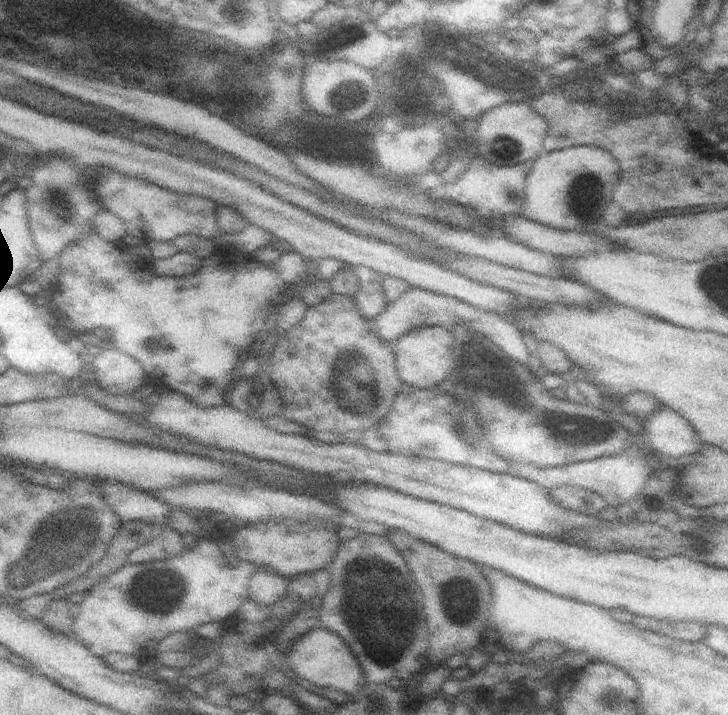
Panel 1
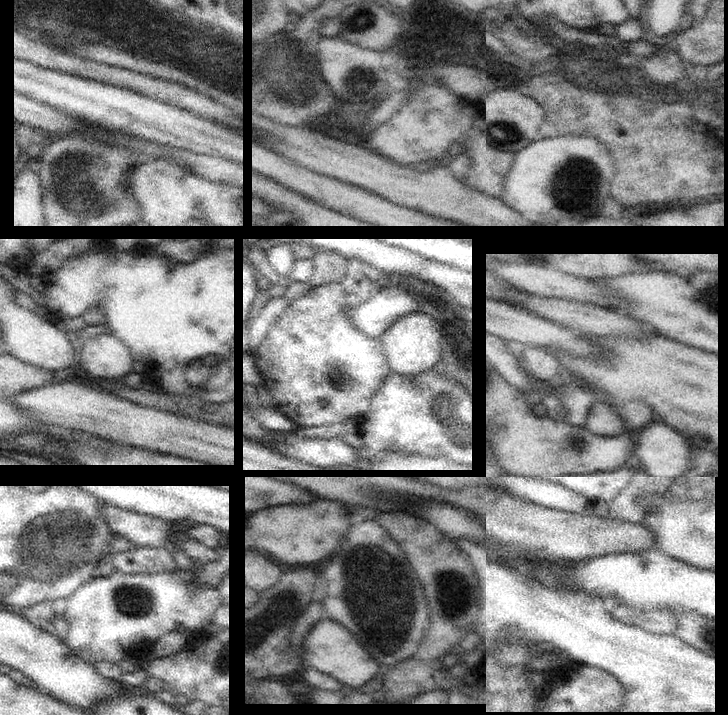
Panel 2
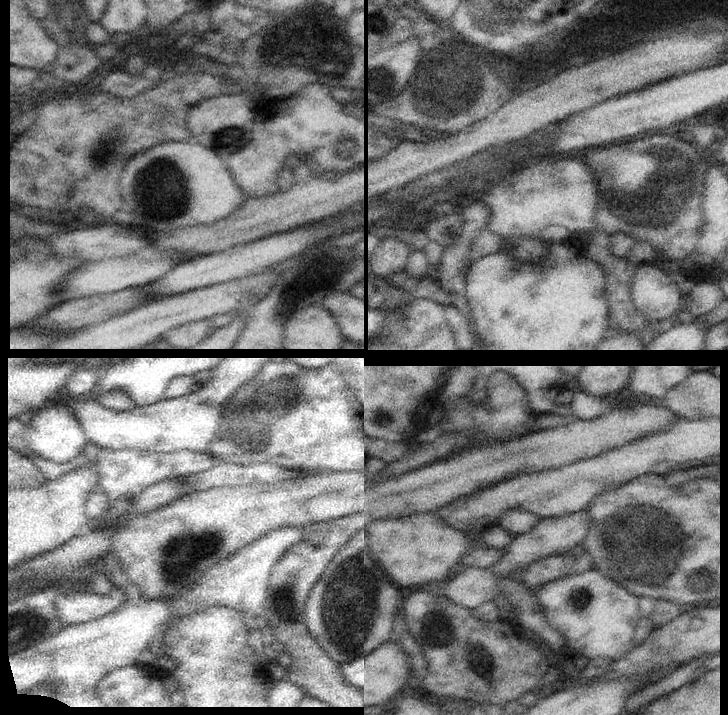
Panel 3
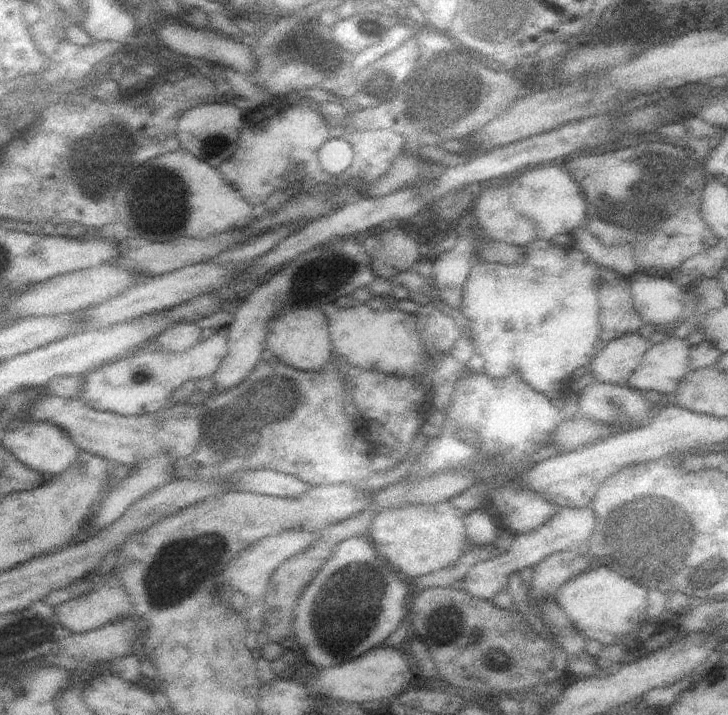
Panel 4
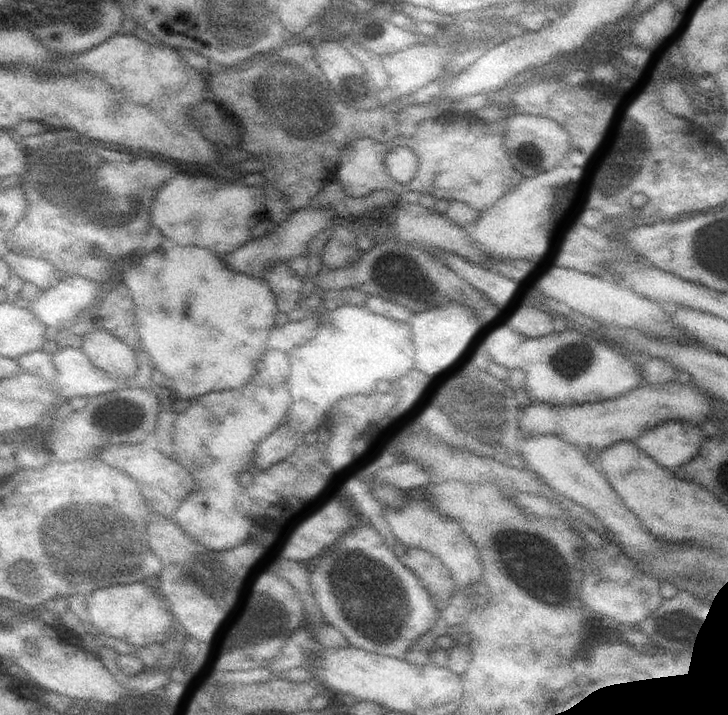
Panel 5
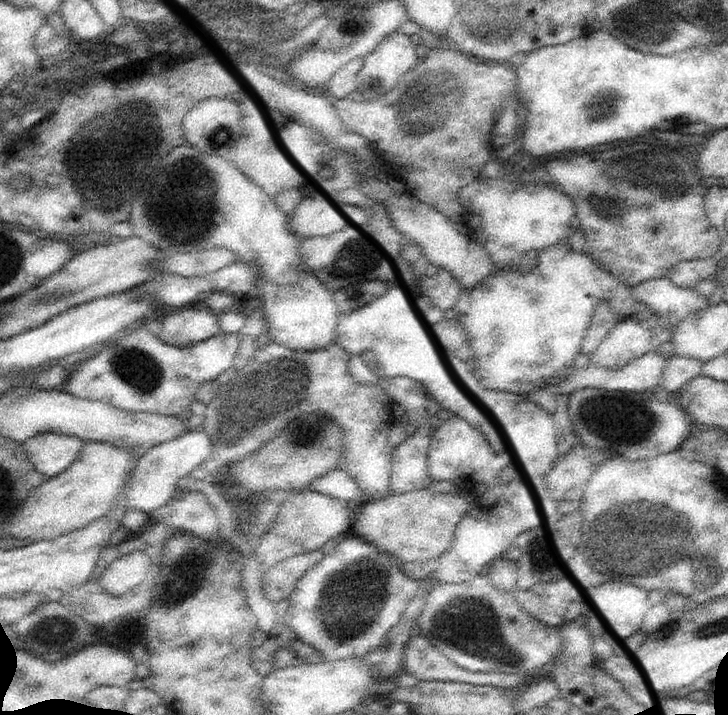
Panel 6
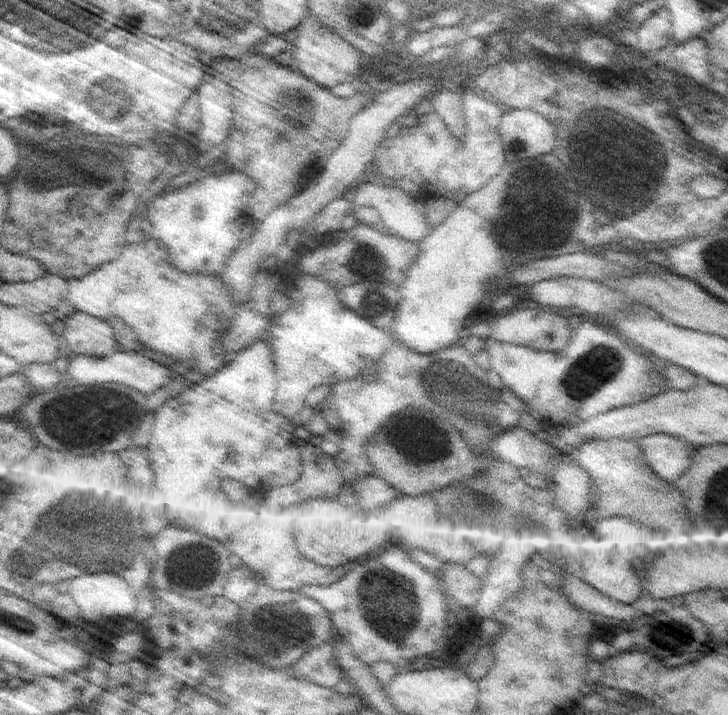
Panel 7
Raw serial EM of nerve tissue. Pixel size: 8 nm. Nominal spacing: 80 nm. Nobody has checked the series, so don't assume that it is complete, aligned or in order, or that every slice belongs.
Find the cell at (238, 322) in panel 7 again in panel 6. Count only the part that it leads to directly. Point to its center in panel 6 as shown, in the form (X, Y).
(448, 336)

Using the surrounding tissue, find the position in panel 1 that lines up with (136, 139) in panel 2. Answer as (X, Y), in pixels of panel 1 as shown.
(123, 152)

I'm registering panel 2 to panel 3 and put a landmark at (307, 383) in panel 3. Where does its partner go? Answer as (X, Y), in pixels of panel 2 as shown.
(414, 385)

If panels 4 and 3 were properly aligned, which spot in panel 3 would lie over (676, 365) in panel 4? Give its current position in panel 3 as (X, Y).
(667, 373)

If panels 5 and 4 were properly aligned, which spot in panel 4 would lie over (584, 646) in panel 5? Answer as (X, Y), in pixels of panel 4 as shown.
(136, 651)

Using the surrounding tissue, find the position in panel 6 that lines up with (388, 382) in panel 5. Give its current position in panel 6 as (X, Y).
(366, 362)

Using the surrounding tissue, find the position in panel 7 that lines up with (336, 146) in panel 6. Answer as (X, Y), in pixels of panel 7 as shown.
(374, 138)

